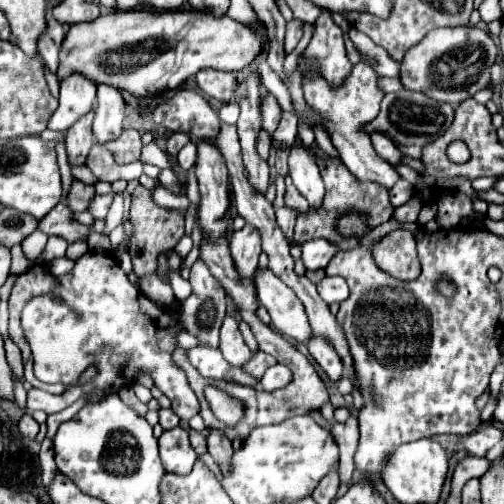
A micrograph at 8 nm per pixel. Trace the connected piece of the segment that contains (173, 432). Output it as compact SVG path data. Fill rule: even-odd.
M182 427L164 431L162 437L158 439L158 447L160 447L162 465L168 473L186 475L188 471L192 471L192 465L198 459L196 451L190 445L188 431L184 431Z

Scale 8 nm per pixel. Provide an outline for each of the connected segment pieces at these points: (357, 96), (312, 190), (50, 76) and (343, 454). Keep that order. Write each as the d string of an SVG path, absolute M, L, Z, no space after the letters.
M360 61L354 65L352 75L346 79L344 87L340 87L340 89L328 87L328 83L318 77L302 81L302 89L304 89L304 99L308 101L308 105L314 111L318 111L320 115L324 115L324 125L328 127L332 145L338 149L342 163L352 171L352 175L356 179L360 179L362 183L372 181L372 183L380 183L382 187L392 189L394 183L400 179L398 171L388 161L384 161L382 157L376 155L376 151L370 143L370 137L360 131L360 127L364 123L372 121L380 111L384 91L378 87L378 79L380 79L380 75L376 75L376 69L370 63Z
M304 145L292 147L288 157L288 167L296 189L300 191L302 197L308 199L310 209L320 207L324 199L324 183L320 179L318 165L312 157L312 149L306 149Z
M38 53L37 58L39 58L41 60L41 63L44 67L44 70L45 70L45 77L46 77L46 80L47 80L47 83L48 83L48 87L49 87L49 90L52 94L53 97L55 98L59 98L59 88L60 88L60 85L59 85L59 80L57 78L57 76L53 73L50 73L48 71L48 69L46 69L45 65L44 65L44 61L42 59L42 57L40 56L40 54Z
M314 411L312 417L316 419L316 423L320 423L322 427L330 429L336 437L338 449L340 449L340 485L350 485L352 483L352 473L354 473L354 453L358 447L358 439L360 439L360 431L358 431L358 421L356 417L350 417L346 423L326 423L320 415L320 411Z

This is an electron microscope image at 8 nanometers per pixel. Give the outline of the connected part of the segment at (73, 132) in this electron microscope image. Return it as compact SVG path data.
M94 109L84 115L84 119L78 119L68 131L66 131L66 151L68 151L68 161L74 165L84 165L90 147L94 145L94 135L92 135L92 119L94 119Z

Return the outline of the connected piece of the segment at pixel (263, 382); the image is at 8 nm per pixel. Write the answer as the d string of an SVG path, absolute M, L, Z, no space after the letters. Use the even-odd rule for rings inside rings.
M276 363L276 365L268 367L268 371L264 373L264 377L260 379L260 387L262 387L264 391L280 389L280 387L284 387L284 385L290 381L290 377L292 377L290 369L284 367L284 365L280 365L280 363Z

